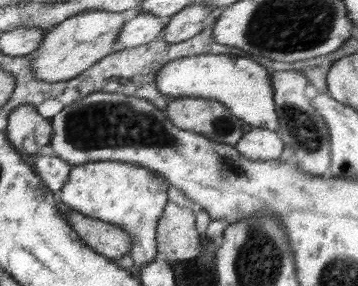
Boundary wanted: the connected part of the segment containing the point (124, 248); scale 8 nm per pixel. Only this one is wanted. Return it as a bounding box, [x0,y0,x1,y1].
[69,209,133,261]

